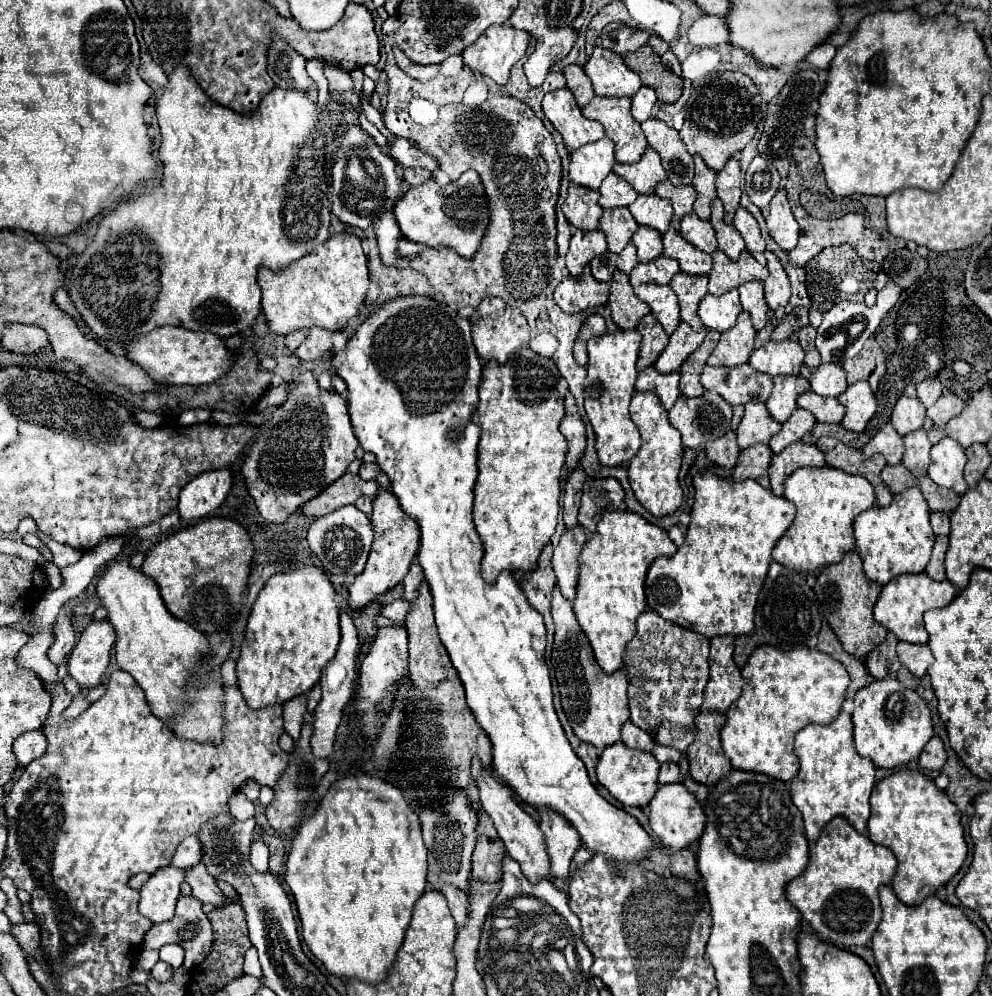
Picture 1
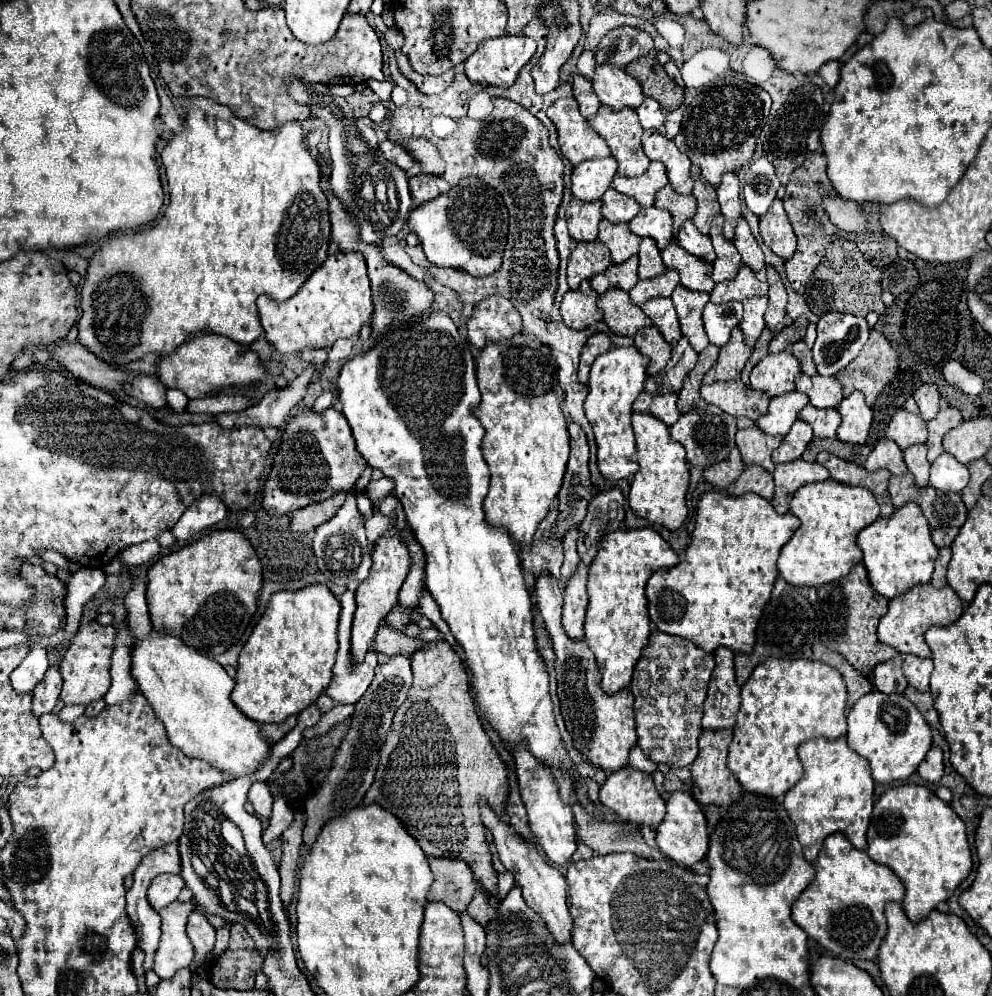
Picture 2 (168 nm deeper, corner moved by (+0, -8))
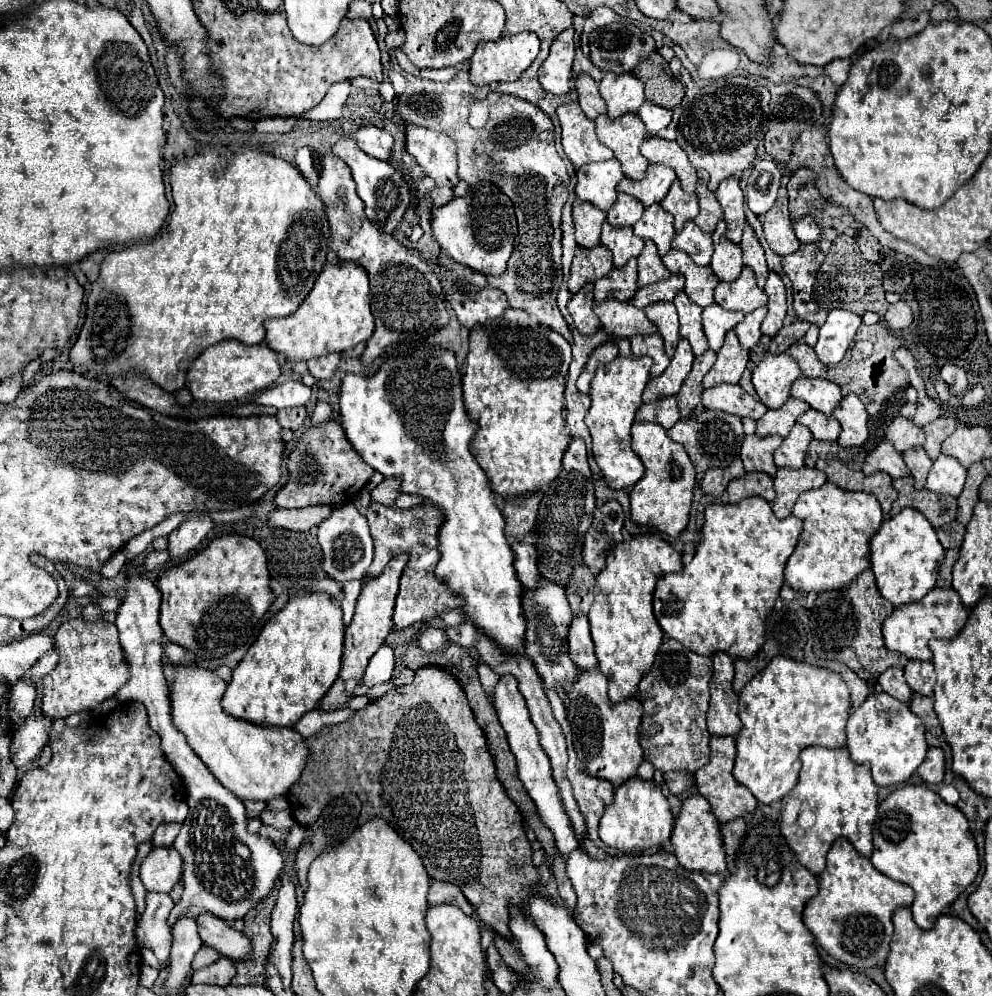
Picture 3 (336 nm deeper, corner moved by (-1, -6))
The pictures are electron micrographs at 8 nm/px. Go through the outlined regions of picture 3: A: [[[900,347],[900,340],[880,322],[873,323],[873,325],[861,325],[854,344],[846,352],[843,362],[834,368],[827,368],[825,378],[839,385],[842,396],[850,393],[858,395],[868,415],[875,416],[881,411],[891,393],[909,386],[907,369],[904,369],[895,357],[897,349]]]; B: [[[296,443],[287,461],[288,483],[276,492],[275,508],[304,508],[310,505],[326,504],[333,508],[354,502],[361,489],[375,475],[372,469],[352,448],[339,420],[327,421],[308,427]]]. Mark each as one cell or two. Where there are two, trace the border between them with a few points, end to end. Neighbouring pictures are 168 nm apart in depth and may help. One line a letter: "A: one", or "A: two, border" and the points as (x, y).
A: one
B: one

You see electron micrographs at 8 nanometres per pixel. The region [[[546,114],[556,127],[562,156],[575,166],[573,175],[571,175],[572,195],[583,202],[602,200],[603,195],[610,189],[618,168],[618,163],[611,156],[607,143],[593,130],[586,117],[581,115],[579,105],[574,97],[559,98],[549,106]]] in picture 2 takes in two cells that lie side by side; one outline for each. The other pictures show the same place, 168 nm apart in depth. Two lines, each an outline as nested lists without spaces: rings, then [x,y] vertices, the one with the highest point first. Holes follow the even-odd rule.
[[[574,97],[559,98],[546,111],[558,134],[561,154],[577,166],[588,159],[611,156],[605,140],[580,112]]]
[[[613,156],[588,159],[575,166],[571,175],[572,195],[583,202],[602,200],[617,174]]]

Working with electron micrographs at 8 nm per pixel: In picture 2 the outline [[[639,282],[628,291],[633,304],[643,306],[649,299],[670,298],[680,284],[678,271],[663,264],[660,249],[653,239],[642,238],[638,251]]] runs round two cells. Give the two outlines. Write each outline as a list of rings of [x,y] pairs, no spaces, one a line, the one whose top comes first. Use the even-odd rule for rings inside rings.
[[[642,238],[638,251],[638,277],[642,279],[653,279],[667,272],[667,266],[663,264],[660,249],[653,239]]]
[[[667,268],[666,273],[653,277],[653,279],[640,280],[631,291],[628,291],[628,296],[633,304],[643,306],[649,299],[670,298],[679,284],[678,271]]]

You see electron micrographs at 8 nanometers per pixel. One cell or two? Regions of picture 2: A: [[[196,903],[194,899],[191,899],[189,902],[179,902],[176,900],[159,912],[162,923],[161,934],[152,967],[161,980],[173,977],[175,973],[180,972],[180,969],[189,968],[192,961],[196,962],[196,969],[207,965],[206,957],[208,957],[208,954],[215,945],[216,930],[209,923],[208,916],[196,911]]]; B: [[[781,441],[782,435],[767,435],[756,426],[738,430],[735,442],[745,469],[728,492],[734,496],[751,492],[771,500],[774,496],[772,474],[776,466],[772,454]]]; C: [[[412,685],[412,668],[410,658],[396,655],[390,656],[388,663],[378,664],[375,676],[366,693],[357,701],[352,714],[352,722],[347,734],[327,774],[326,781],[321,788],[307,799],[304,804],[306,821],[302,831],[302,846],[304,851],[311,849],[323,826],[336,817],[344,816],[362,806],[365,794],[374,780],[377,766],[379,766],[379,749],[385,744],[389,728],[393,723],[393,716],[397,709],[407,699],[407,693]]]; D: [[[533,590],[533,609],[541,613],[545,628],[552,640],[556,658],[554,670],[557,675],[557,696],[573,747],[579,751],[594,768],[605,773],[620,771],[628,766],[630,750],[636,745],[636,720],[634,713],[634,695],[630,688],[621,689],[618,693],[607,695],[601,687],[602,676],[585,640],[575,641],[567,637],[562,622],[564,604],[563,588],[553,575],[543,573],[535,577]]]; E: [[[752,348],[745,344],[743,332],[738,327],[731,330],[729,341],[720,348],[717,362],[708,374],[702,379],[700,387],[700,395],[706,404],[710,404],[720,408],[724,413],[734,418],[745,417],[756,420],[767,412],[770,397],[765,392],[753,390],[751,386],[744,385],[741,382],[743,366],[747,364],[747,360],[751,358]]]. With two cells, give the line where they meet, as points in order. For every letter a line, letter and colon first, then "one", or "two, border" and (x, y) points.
A: two, border (195, 910), (187, 917), (185, 924), (185, 935), (192, 944), (194, 960)
B: two, border (745, 466), (759, 464), (772, 473)
C: one
D: one
E: two, border (739, 380), (719, 380), (702, 384)

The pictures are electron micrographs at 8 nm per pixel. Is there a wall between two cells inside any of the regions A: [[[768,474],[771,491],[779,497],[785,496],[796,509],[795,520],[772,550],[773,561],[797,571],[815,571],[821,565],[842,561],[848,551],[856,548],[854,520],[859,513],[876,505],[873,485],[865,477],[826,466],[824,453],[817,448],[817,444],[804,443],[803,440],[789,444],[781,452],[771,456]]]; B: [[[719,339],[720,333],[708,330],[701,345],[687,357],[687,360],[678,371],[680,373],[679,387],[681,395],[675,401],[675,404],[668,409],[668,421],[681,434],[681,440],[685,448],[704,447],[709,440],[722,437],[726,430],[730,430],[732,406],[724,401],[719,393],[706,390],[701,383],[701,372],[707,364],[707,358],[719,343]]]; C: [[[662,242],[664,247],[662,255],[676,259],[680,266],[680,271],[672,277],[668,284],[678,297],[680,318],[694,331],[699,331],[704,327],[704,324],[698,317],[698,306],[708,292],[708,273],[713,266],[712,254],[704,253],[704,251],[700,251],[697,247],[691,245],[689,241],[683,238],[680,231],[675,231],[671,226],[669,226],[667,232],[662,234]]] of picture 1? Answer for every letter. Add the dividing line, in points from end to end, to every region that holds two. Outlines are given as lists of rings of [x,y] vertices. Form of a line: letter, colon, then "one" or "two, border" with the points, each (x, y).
A: two, border (825, 466), (798, 467), (783, 482), (783, 495)
B: two, border (706, 390), (699, 396), (681, 394)
C: two, border (680, 269), (682, 272), (689, 274), (707, 275)

